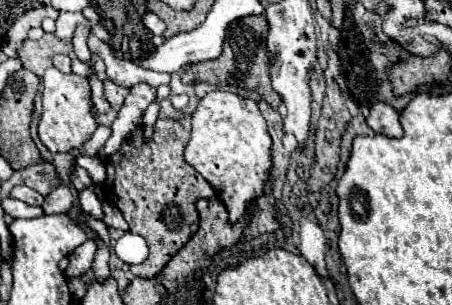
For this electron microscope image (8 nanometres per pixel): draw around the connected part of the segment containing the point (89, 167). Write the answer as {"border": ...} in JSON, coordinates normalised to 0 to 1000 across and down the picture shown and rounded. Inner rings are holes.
{"border":[[[175,508],[168,538],[188,551],[204,580],[210,603],[228,603],[235,590],[235,544],[219,515],[197,515]],[[232,584],[232,587],[230,587]]]}

